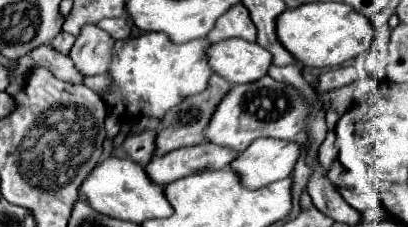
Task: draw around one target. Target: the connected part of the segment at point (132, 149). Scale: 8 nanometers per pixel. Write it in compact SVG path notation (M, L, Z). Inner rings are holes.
M146 130L137 136L127 136L125 144L113 150L113 156L131 158L141 166L147 166L154 156L156 135L155 130Z

